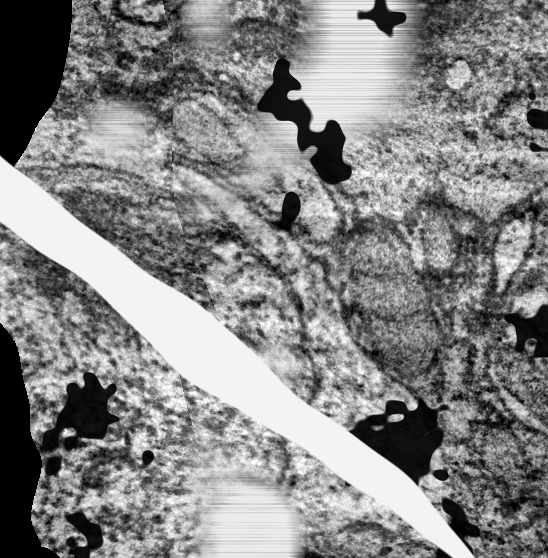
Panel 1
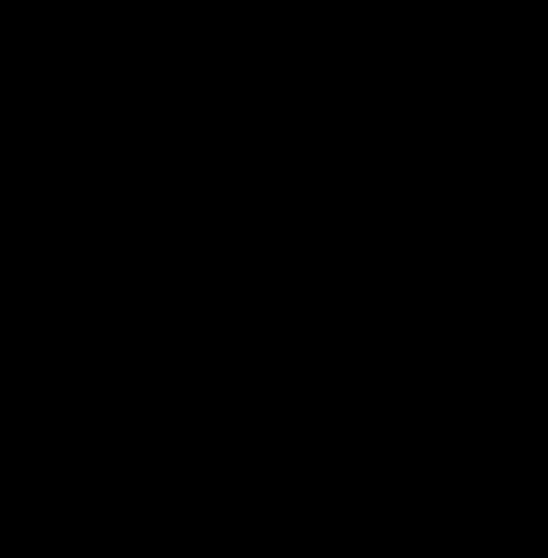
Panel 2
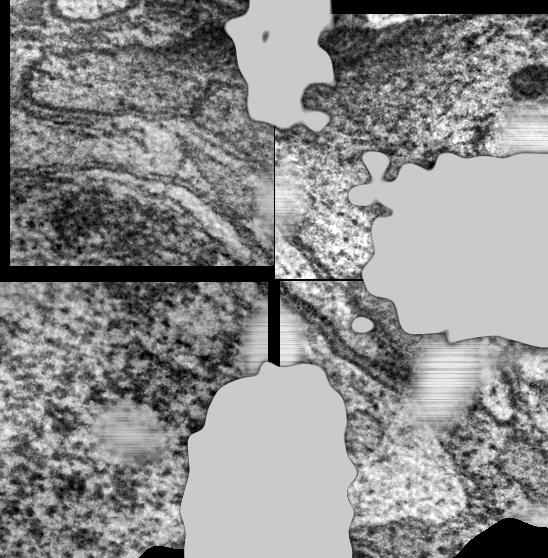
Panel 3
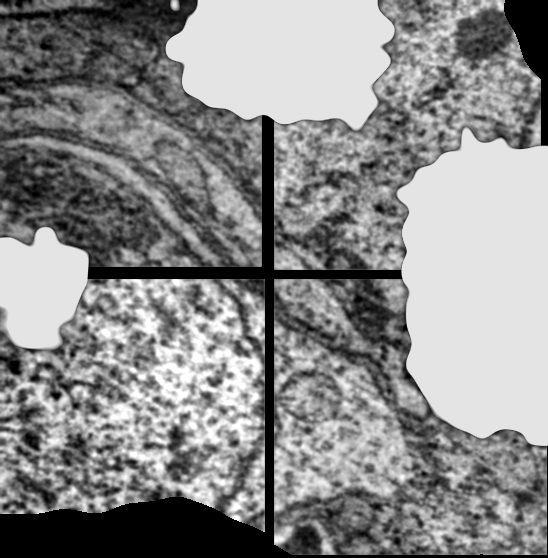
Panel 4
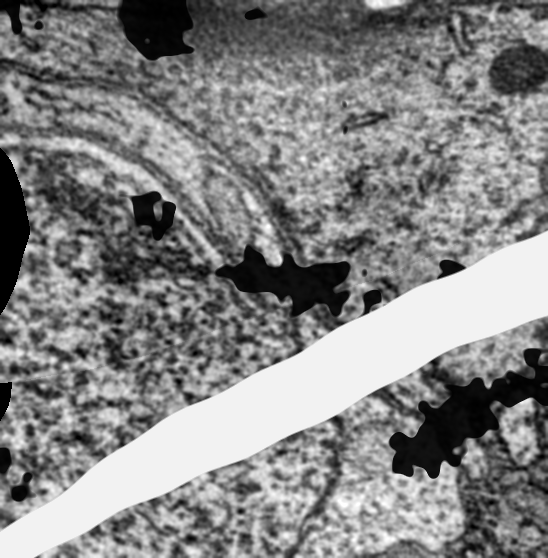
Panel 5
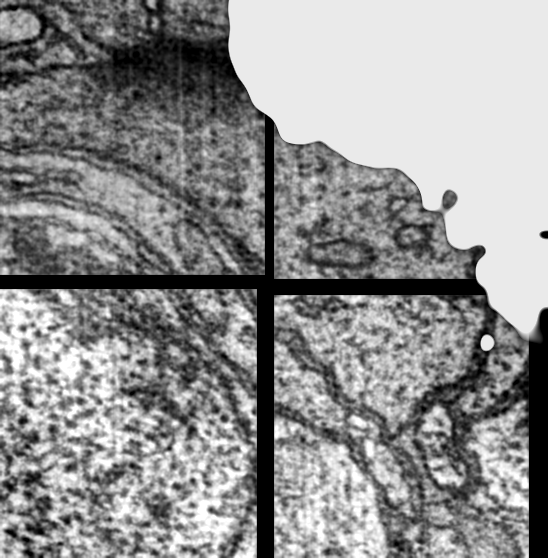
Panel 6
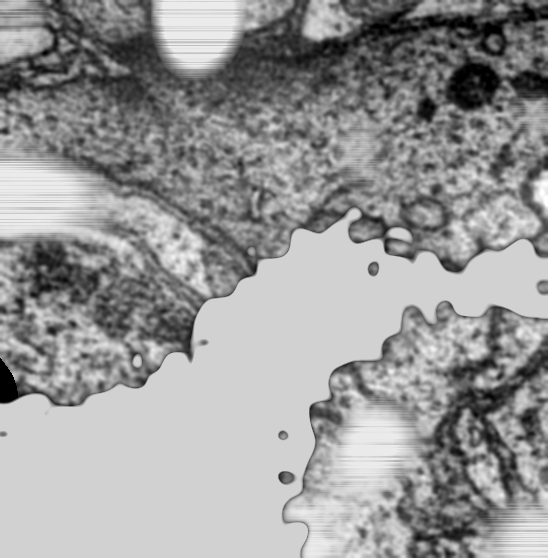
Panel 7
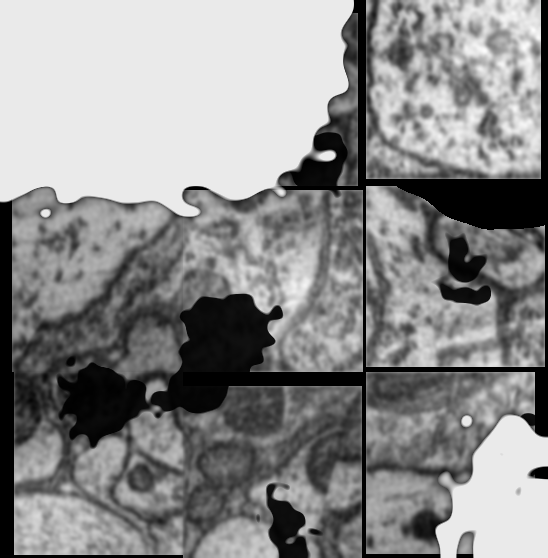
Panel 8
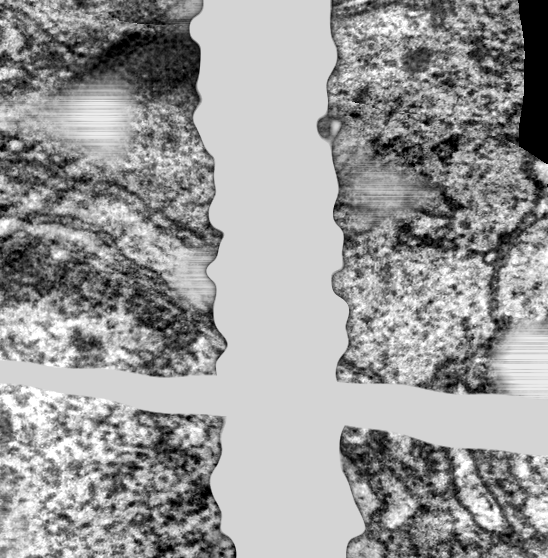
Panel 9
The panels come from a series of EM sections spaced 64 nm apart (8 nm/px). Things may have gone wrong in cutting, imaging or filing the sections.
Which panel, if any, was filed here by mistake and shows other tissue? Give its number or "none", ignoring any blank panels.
8

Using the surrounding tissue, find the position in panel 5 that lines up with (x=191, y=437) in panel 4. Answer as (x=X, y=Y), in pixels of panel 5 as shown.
(x=262, y=492)

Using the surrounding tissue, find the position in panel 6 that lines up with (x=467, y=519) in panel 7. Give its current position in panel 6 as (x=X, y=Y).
(x=436, y=523)

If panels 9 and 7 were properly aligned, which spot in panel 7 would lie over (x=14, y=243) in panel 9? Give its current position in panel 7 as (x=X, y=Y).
(x=44, y=248)

